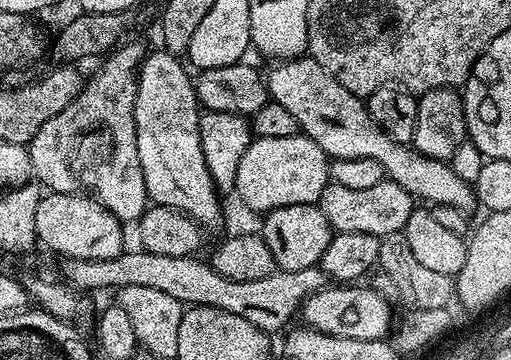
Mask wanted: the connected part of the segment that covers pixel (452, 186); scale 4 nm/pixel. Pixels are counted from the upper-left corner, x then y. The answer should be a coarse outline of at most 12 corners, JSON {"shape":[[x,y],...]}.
{"shape":[[309,54],[275,63],[269,99],[327,157],[373,158],[431,205],[479,207],[445,160],[393,140]]}

